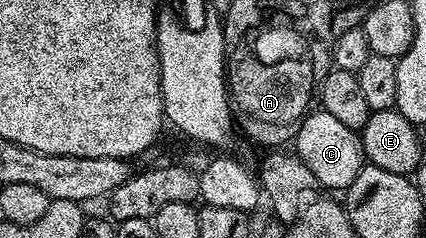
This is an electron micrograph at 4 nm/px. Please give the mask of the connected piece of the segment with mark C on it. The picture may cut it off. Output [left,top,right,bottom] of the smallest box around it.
[292,109,364,193]

